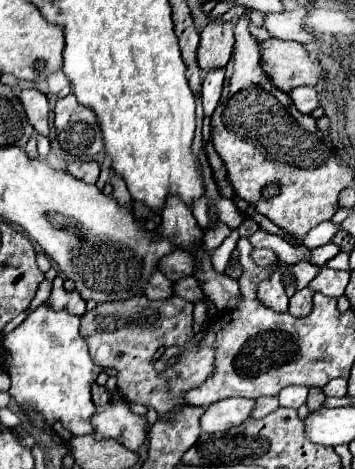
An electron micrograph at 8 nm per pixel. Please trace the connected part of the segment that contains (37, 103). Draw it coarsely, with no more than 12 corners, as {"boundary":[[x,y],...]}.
{"boundary":[[39,90],[17,96],[25,106],[31,126],[49,136],[49,102]]}

